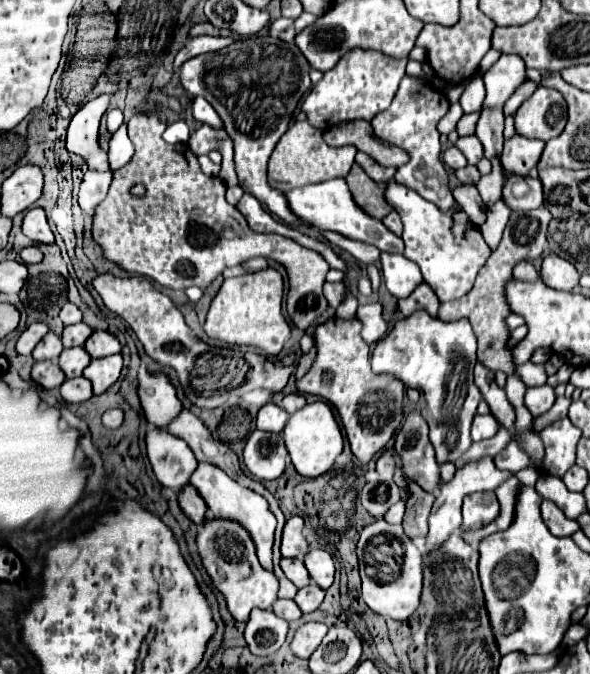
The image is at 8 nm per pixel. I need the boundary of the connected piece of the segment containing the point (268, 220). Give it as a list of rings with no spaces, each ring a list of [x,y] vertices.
[[[243,193],[243,197],[241,197],[237,209],[243,213],[247,225],[249,225],[251,229],[255,229],[257,233],[277,233],[277,235],[291,237],[291,239],[297,241],[299,245],[309,247],[309,249],[317,251],[319,255],[323,255],[325,261],[327,261],[331,267],[345,271],[345,261],[341,261],[341,259],[333,253],[333,249],[331,249],[327,243],[317,241],[317,239],[311,239],[311,237],[303,235],[301,231],[297,231],[297,229],[293,229],[293,227],[289,227],[289,225],[283,225],[283,223],[275,221],[267,211],[263,211],[261,203],[259,203],[251,193]]]

